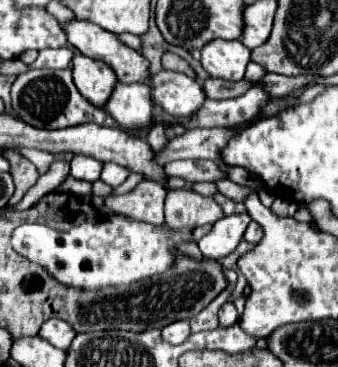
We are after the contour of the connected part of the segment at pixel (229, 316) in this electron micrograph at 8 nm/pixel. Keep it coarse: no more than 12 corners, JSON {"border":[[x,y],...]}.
{"border":[[231,301],[219,309],[223,327],[235,325],[237,309]]}

